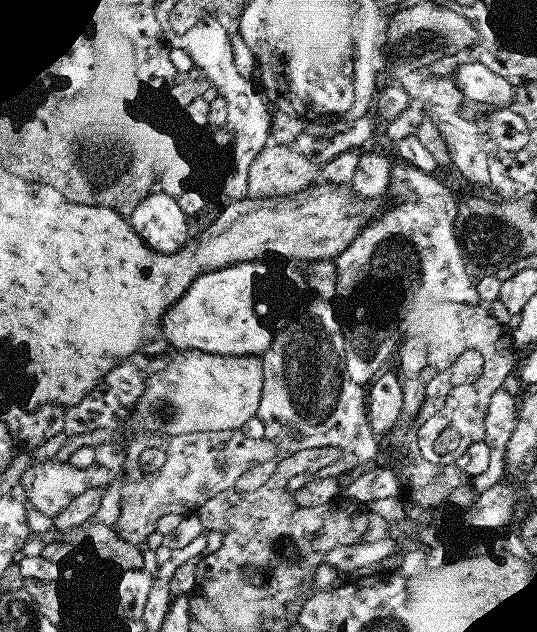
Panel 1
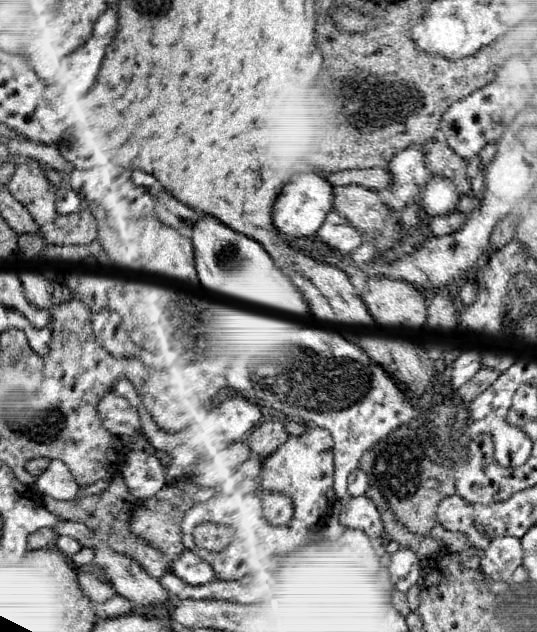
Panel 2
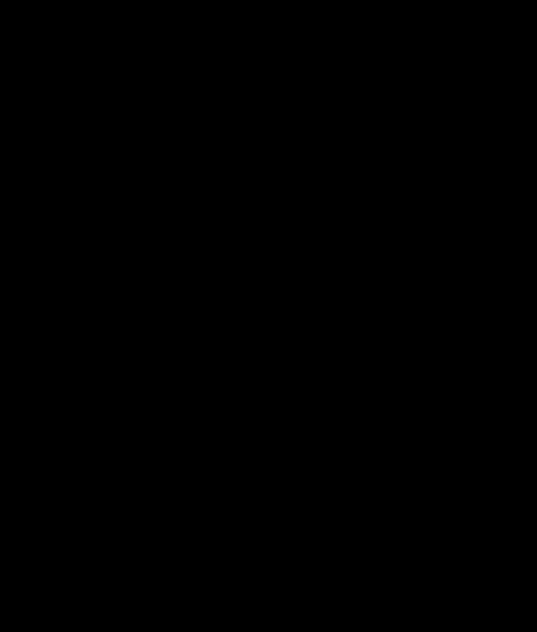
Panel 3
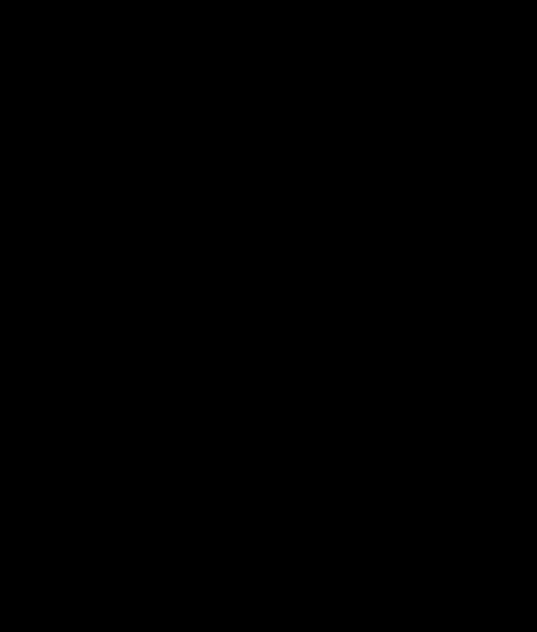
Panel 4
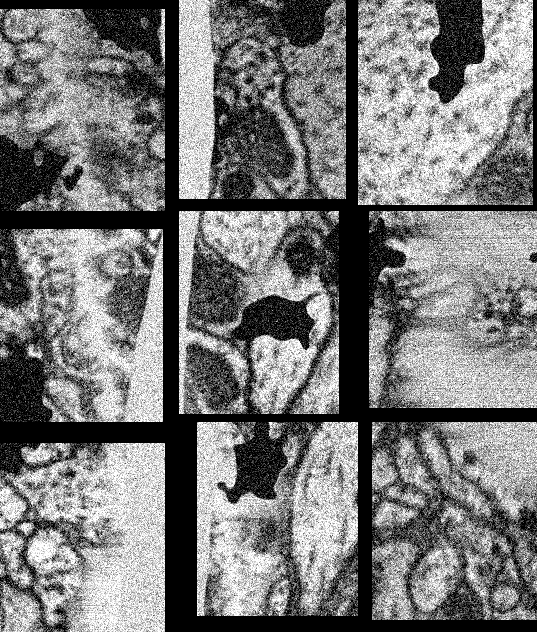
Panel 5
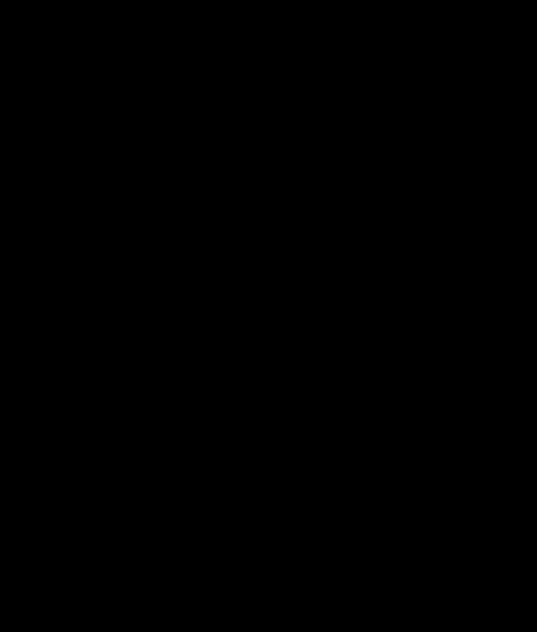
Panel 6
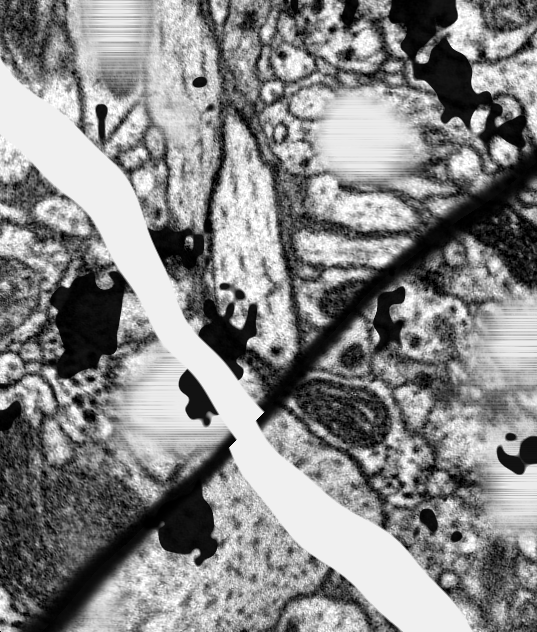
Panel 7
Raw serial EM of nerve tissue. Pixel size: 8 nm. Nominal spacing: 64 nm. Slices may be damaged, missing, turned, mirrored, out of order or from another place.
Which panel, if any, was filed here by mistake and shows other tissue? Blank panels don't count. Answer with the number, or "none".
none

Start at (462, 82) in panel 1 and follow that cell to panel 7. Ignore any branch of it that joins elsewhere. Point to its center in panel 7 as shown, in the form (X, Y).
(12, 156)

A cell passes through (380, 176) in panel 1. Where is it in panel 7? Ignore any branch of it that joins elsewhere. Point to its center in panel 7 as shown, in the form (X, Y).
(63, 217)

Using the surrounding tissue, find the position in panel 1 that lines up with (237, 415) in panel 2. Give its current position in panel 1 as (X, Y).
(385, 389)

